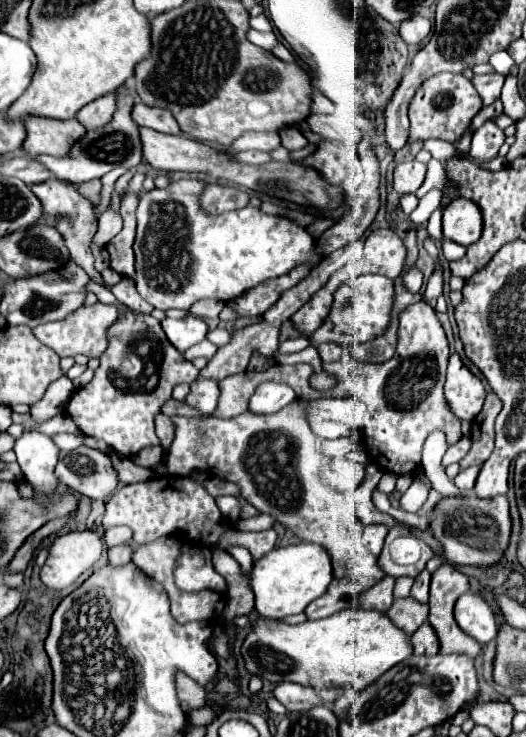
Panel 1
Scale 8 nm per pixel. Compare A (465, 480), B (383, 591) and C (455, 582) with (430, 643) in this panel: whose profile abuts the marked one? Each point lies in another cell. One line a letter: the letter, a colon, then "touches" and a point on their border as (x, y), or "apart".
A: apart
B: apart
C: touches (435, 633)

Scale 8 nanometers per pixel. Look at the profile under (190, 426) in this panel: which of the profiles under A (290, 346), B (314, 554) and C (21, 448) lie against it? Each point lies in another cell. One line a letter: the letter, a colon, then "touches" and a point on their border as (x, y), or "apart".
A: apart
B: touches (327, 552)
C: apart

